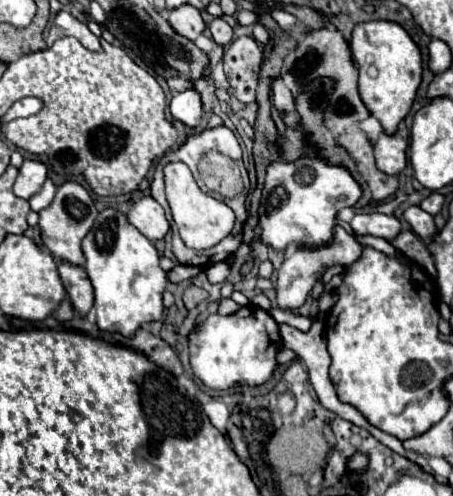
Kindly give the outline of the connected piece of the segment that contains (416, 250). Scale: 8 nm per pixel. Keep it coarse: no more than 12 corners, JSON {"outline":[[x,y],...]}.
{"outline":[[402,231],[394,249],[436,277],[426,243],[412,231]]}

